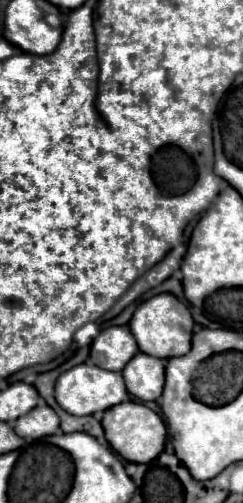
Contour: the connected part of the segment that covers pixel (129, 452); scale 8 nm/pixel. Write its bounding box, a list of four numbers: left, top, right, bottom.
[103,400,167,464]

